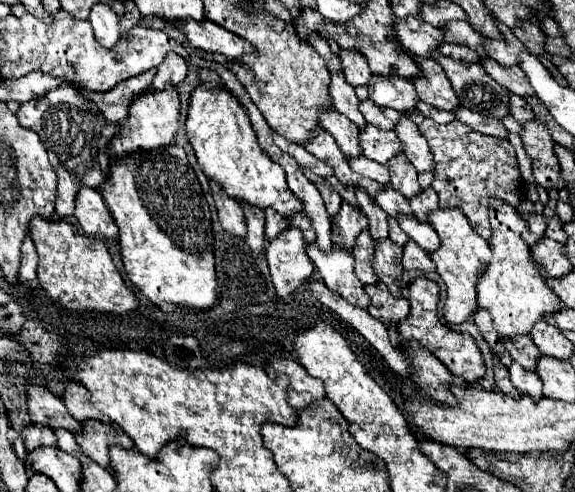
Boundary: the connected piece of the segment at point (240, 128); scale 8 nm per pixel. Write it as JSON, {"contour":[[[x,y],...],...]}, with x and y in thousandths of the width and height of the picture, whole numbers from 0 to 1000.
{"contour":[[[346,169],[332,193],[322,266],[353,352],[402,404],[450,425],[471,421],[499,445],[523,433],[523,409],[506,396],[492,339],[471,327],[471,319],[450,299],[430,226],[423,226],[423,213],[395,181],[377,169]]]}

